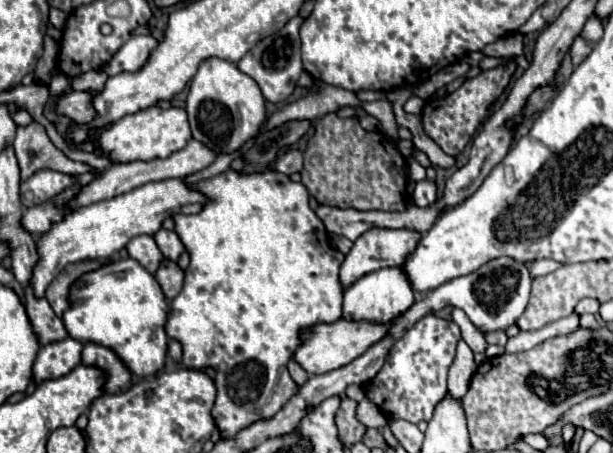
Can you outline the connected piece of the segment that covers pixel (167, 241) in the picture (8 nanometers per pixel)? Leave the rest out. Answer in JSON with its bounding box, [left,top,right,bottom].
[154,229,184,261]

